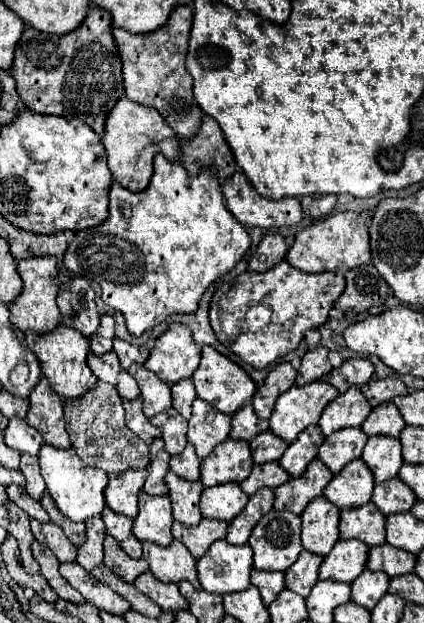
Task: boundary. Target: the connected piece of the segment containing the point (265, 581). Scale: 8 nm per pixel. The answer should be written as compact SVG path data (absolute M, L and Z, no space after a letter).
M252 569L250 581L252 581L254 587L258 587L264 605L270 605L276 599L276 595L284 589L284 573Z

